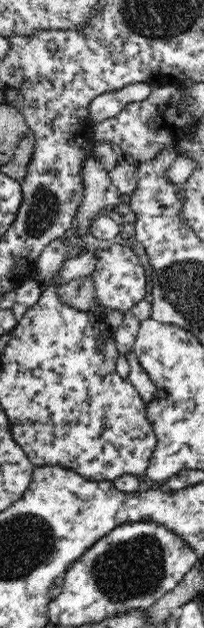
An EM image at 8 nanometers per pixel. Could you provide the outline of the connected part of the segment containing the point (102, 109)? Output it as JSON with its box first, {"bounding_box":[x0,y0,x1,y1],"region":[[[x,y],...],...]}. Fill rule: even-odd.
{"bounding_box":[89,83,152,124],"region":[[[135,83],[113,92],[95,96],[89,104],[91,124],[117,116],[128,104],[145,100],[151,94],[151,91],[152,87],[147,83]]]}

